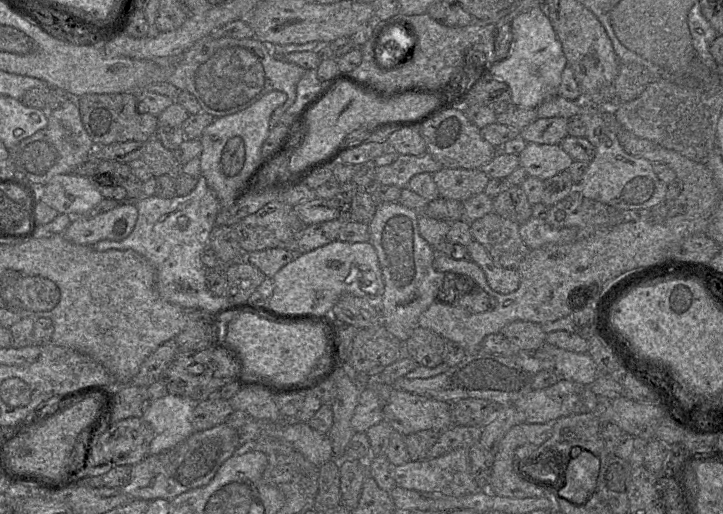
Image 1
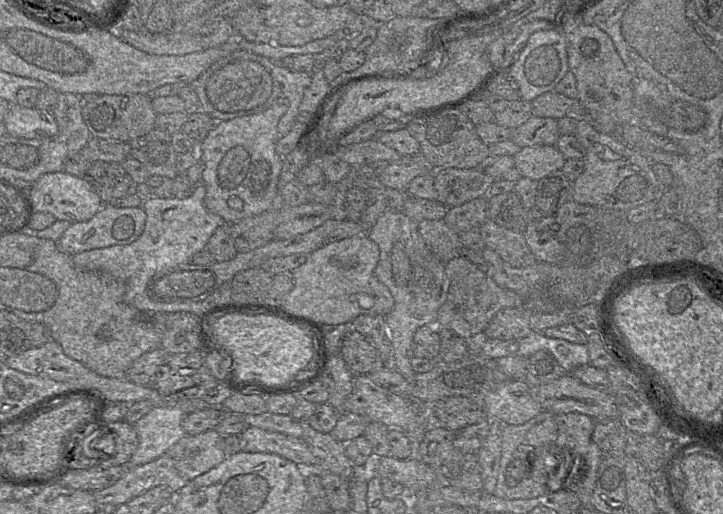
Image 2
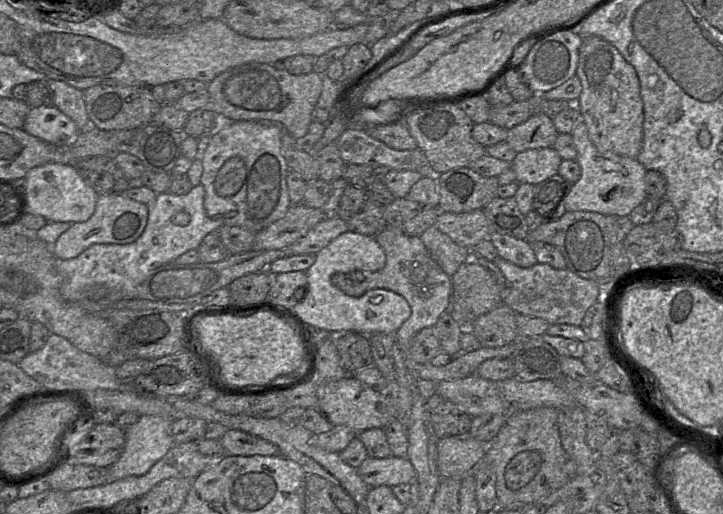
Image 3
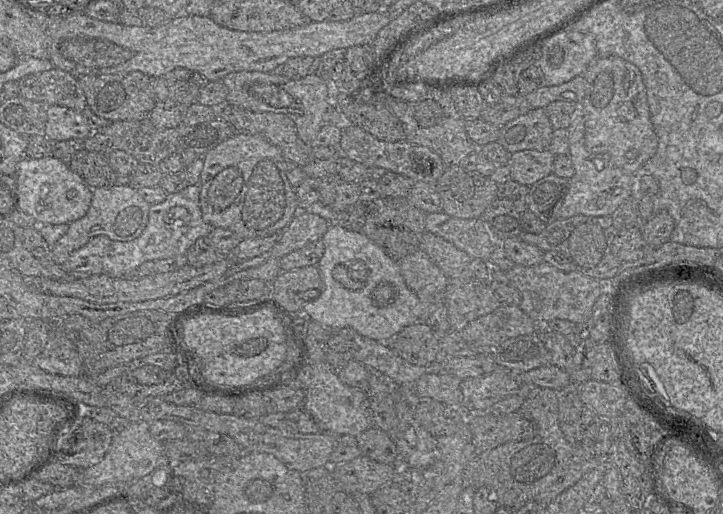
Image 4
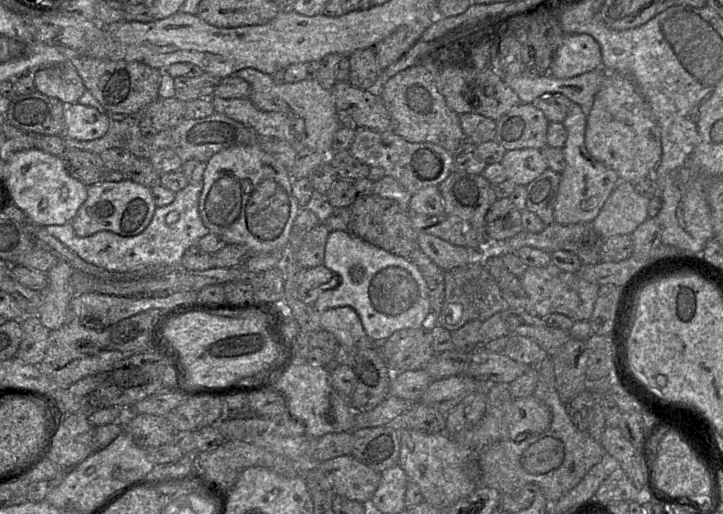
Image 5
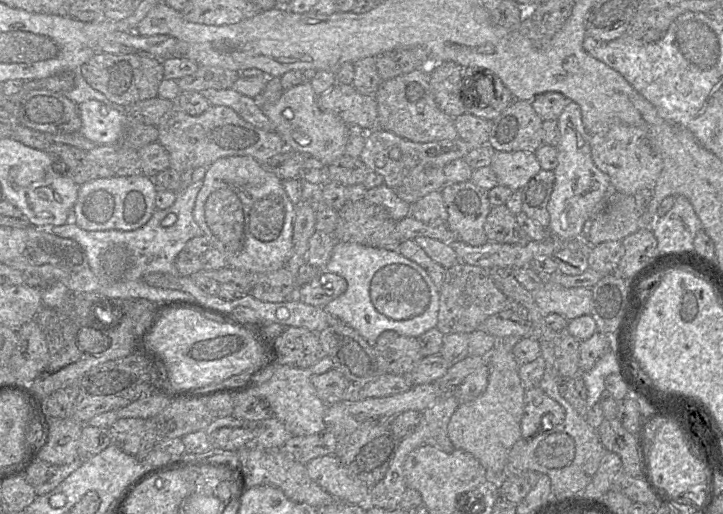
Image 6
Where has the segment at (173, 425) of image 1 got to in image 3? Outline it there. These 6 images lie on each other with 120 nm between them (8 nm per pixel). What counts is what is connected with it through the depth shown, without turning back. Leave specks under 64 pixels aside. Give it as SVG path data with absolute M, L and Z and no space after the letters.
M142 415L125 430L125 444L119 459L109 466L109 481L140 476L159 461L174 441L170 436L172 419Z

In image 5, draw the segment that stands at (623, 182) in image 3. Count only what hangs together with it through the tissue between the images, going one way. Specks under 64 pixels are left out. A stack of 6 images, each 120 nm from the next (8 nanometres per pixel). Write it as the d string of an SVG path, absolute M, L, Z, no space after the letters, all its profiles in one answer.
M572 103L565 120L562 122L567 130L567 139L562 149L566 166L561 173L554 206L554 219L555 222L564 225L592 222L598 216L606 200L620 182L620 178L614 170L595 160L588 153L585 146L586 117L581 107Z

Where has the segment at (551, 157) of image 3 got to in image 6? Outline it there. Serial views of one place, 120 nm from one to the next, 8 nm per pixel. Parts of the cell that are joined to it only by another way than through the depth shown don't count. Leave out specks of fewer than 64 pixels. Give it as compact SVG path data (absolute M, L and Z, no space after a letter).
M495 151L490 167L498 185L513 191L522 189L542 169L535 153L528 151Z

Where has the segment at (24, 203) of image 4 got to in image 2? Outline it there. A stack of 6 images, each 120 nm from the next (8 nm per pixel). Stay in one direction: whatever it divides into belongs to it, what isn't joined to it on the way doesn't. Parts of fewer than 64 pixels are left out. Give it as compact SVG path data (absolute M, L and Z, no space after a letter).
M65 171L46 173L34 183L29 183L34 212L51 213L57 220L69 223L91 219L103 206L103 202L83 177L71 175Z

